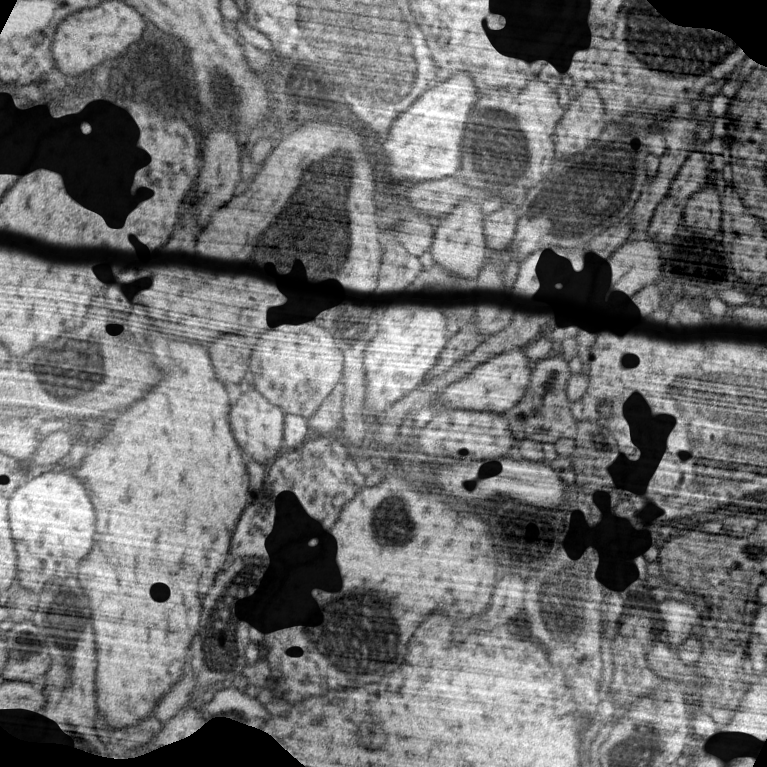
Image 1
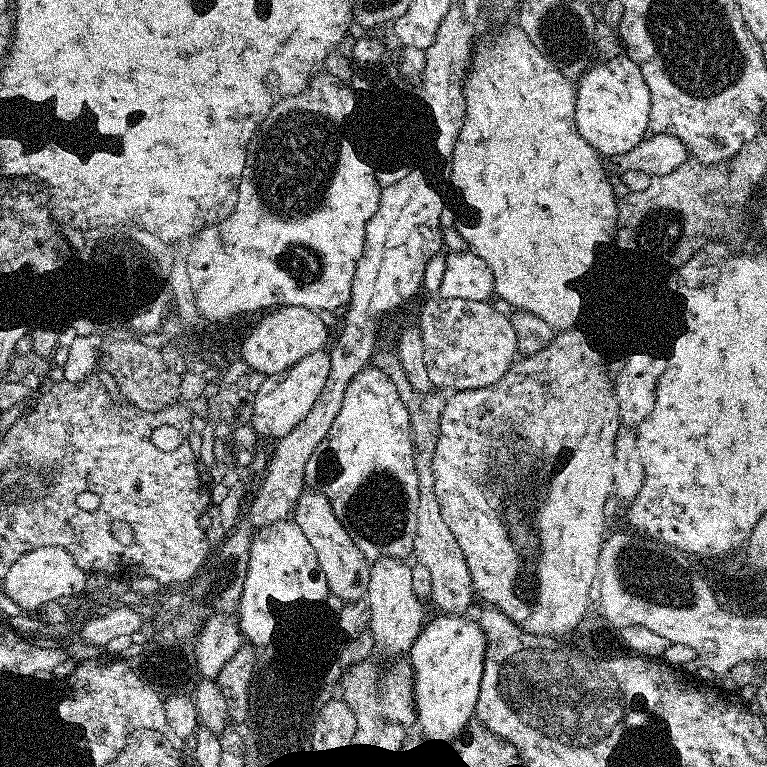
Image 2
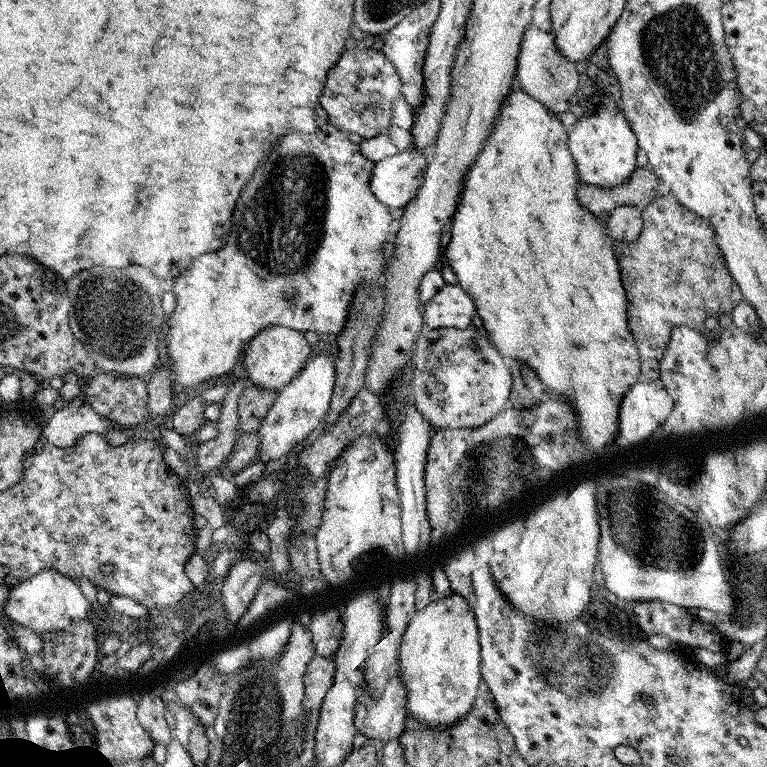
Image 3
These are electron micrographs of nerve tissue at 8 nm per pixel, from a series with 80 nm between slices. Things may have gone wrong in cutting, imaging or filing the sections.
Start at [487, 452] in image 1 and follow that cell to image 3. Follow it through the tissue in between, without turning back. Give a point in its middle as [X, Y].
[274, 359]

